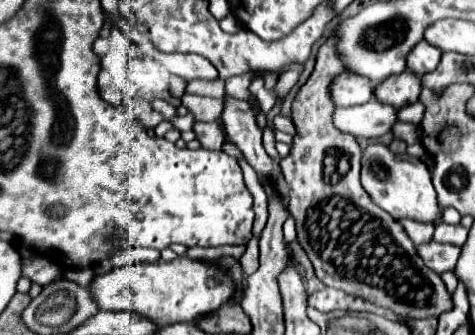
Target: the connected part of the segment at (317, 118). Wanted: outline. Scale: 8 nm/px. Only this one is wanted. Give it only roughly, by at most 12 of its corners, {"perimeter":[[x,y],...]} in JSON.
{"perimeter":[[327,40],[279,162],[325,286],[399,316],[453,308],[403,226],[367,198],[331,122]]}

